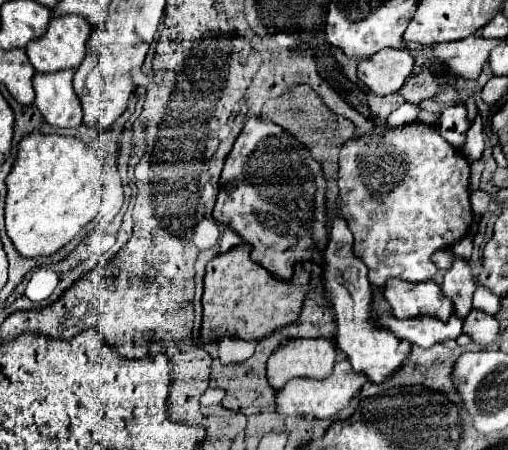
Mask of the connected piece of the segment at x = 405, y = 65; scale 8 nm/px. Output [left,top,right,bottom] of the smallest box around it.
[357,49,413,95]

